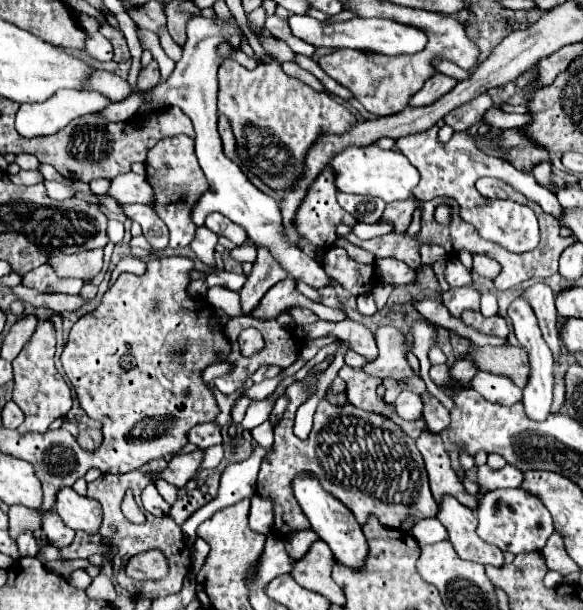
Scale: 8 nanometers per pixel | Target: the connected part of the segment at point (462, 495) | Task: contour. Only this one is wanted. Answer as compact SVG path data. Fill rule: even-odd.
M423 430L423 434L417 438L417 448L419 448L419 452L421 452L423 460L425 460L425 468L429 472L429 482L431 482L433 498L437 502L441 502L443 496L451 494L463 506L467 506L471 510L477 510L479 496L487 494L489 490L479 488L479 494L473 496L473 494L469 494L463 488L461 480L457 478L457 472L451 466L451 460L449 460L449 454L447 454L445 446L443 446L441 434L433 434L429 430Z

